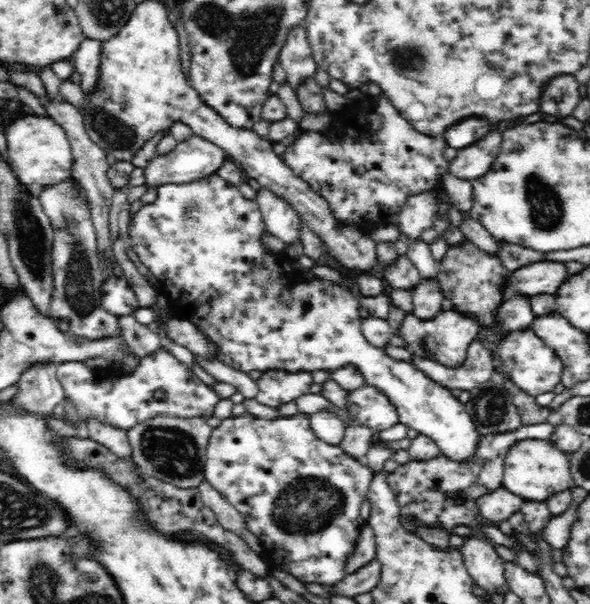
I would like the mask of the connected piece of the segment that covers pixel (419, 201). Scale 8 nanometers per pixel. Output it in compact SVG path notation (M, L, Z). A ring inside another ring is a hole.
M427 191L411 195L399 212L396 222L406 238L420 240L423 231L434 226L434 214L438 211L439 204L435 193Z

